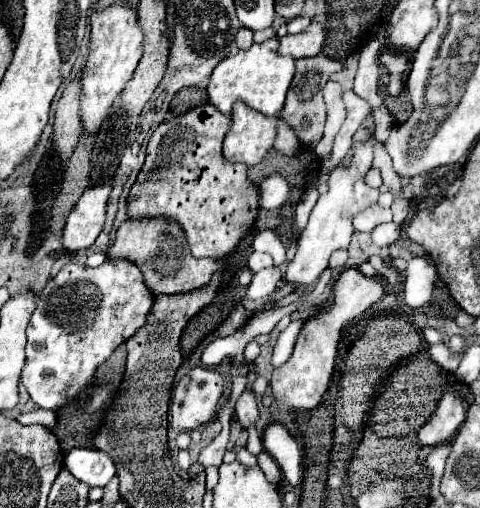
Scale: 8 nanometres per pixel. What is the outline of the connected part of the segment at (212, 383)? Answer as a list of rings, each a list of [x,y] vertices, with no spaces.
[[[194,367],[190,369],[178,383],[174,383],[172,399],[170,399],[170,417],[172,427],[180,431],[194,431],[212,422],[216,418],[217,401],[224,393],[224,377],[222,373],[208,369],[208,367]]]

